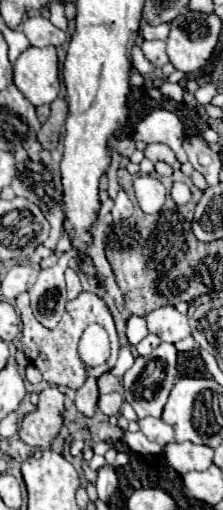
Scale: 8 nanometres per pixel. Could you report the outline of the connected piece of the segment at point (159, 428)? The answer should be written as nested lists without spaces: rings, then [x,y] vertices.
[[[144,417],[138,421],[140,431],[150,439],[156,441],[160,445],[166,445],[170,441],[174,441],[174,431],[170,425],[166,425],[162,419],[154,419],[154,417]]]

